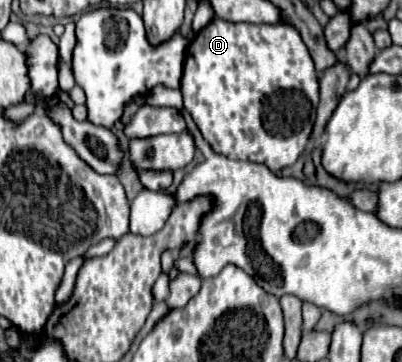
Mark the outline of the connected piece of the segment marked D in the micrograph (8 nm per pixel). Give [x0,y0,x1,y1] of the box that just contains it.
[181,18,319,172]

